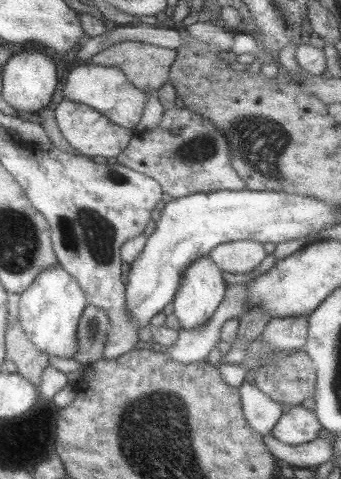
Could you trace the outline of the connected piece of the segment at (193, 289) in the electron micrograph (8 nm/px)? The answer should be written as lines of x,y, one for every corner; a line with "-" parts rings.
207,255
196,258
181,275
178,288
172,297
173,314
182,330
196,330
205,325
214,314
225,293
227,284
222,280
222,272

